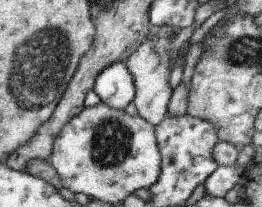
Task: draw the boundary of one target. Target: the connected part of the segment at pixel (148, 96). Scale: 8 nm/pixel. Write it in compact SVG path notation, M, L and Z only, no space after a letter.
M151 25L150 30L146 33L145 39L125 60L127 69L130 71L133 80L134 93L132 101L137 114L153 127L157 126L165 117L168 109L167 104L172 95L172 89L168 83L170 74L169 54L161 56L154 48L158 41L164 41L166 43L169 34L169 32L164 32L164 30L160 30Z

